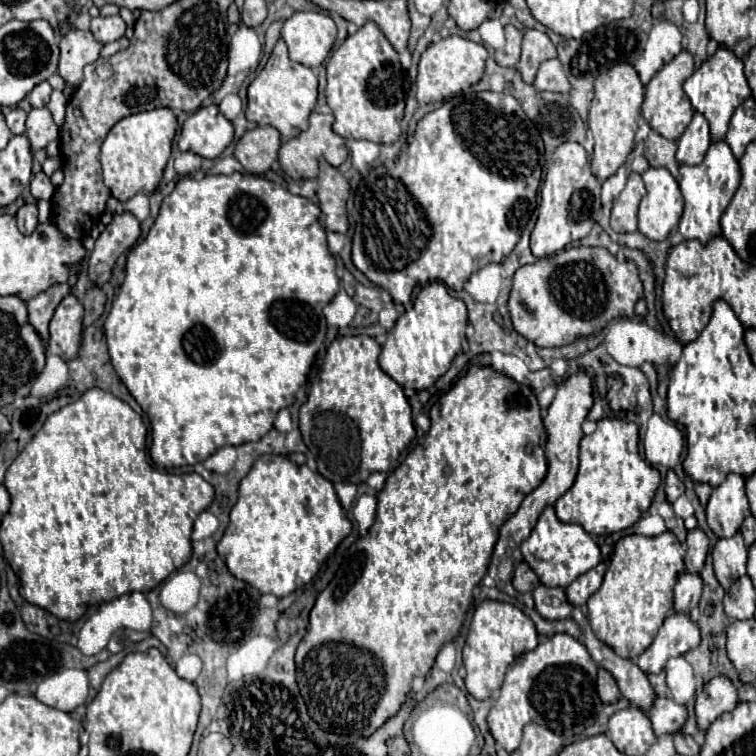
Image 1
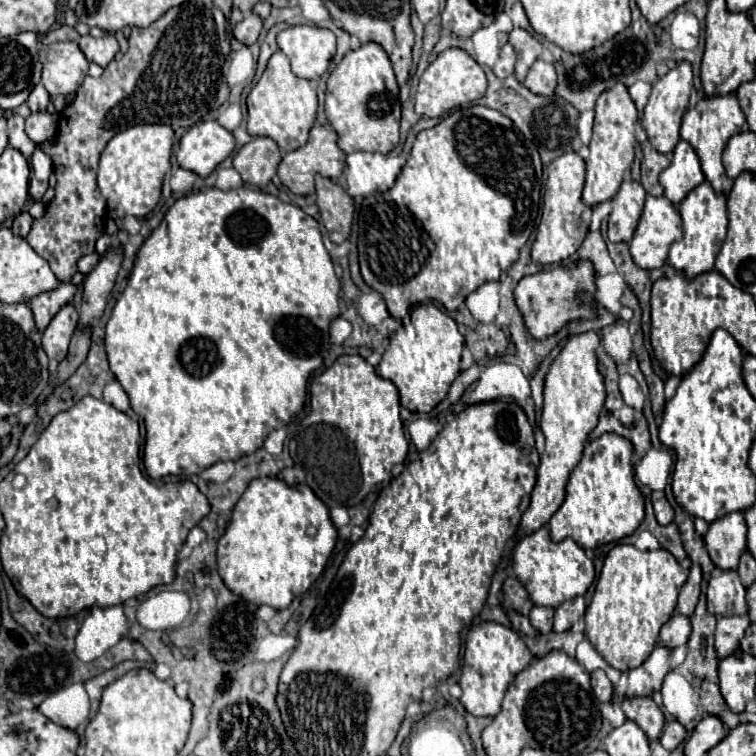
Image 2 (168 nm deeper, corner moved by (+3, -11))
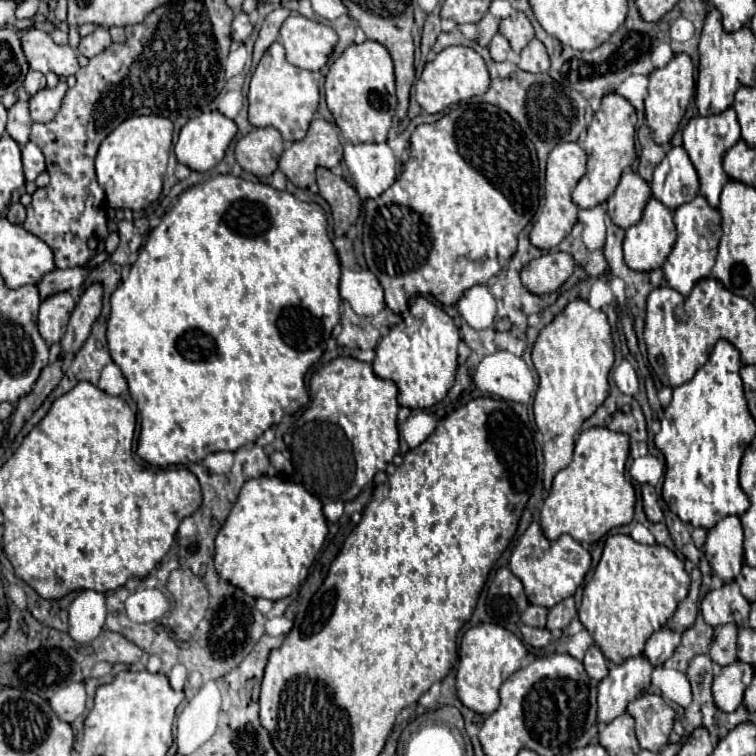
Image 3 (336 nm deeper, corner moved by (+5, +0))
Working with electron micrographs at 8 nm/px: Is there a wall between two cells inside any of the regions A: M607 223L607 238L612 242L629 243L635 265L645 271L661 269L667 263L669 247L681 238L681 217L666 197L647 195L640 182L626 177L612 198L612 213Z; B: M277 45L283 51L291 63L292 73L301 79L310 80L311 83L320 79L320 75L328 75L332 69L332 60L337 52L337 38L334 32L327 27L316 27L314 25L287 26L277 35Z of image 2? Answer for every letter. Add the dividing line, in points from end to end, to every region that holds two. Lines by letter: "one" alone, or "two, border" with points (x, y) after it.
A: two, border (647, 195), (638, 219), (629, 242)
B: one

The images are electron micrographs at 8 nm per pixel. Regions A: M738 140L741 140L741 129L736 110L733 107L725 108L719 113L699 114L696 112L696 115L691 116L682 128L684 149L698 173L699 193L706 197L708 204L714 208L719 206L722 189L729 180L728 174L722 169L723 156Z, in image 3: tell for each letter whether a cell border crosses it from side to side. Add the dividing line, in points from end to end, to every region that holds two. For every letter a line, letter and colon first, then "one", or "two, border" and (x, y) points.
A: one

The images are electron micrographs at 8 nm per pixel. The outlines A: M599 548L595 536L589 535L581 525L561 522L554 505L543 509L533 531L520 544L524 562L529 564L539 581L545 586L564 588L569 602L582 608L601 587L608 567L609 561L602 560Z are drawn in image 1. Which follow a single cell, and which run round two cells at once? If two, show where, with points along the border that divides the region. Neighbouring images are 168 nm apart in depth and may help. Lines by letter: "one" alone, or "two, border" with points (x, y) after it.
A: two, border (602, 560), (581, 573), (564, 589)

